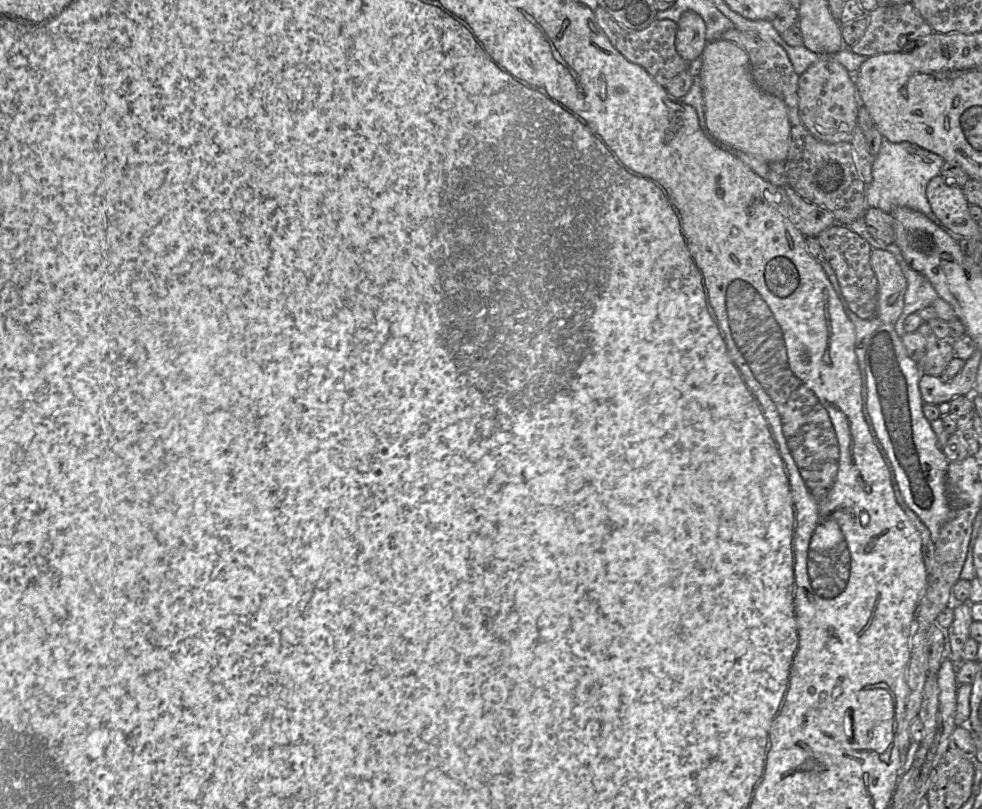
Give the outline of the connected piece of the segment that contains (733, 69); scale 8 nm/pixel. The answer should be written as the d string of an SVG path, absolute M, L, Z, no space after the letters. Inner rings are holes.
M717 39L707 42L702 58L700 79L703 89L708 138L765 160L787 159L790 148L790 121L785 103L763 91L754 81L749 56L737 44Z

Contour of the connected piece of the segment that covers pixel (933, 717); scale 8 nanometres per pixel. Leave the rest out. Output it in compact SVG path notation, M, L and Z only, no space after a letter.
M928 674L923 690L923 700L918 713L925 730L925 737L919 744L927 748L931 747L936 735L939 692L937 674Z

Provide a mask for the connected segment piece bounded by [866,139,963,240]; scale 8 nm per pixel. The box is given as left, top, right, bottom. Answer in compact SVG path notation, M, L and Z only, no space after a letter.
M883 139L878 154L872 163L873 179L866 186L866 201L869 208L879 208L885 212L892 212L896 207L908 207L922 212L933 222L941 226L951 236L959 240L963 236L957 235L945 228L933 213L926 195L926 187L929 181L940 175L945 160L938 154L933 153L911 142L893 143Z

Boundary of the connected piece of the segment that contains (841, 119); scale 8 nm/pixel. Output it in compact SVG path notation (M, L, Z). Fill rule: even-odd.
M833 57L810 65L798 81L799 116L805 128L817 139L829 143L851 142L858 124L859 95L854 76Z

